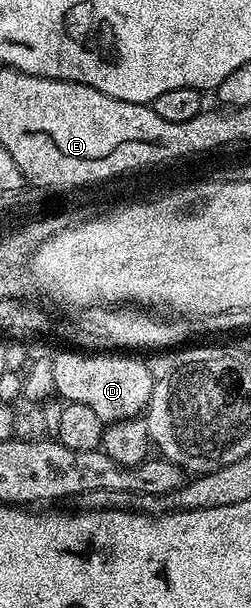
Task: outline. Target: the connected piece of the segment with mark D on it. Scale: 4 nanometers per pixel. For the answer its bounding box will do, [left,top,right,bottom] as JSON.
[53,348,157,424]

